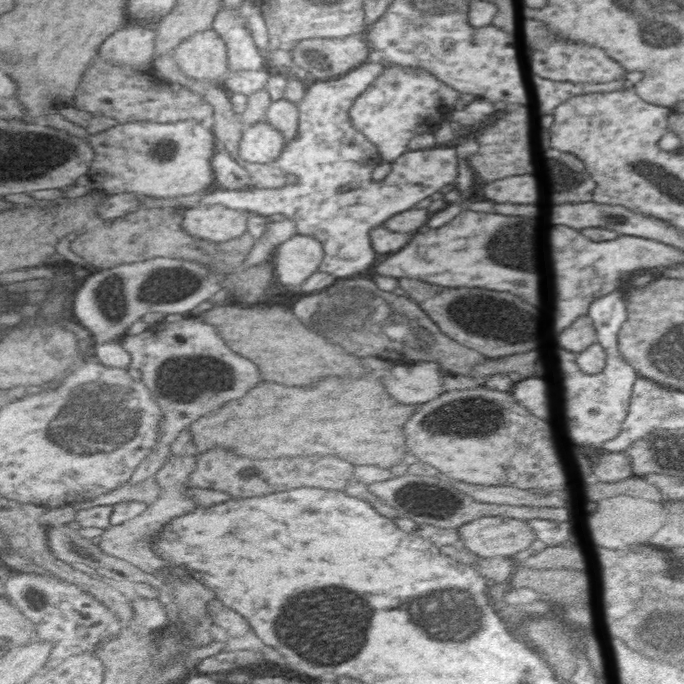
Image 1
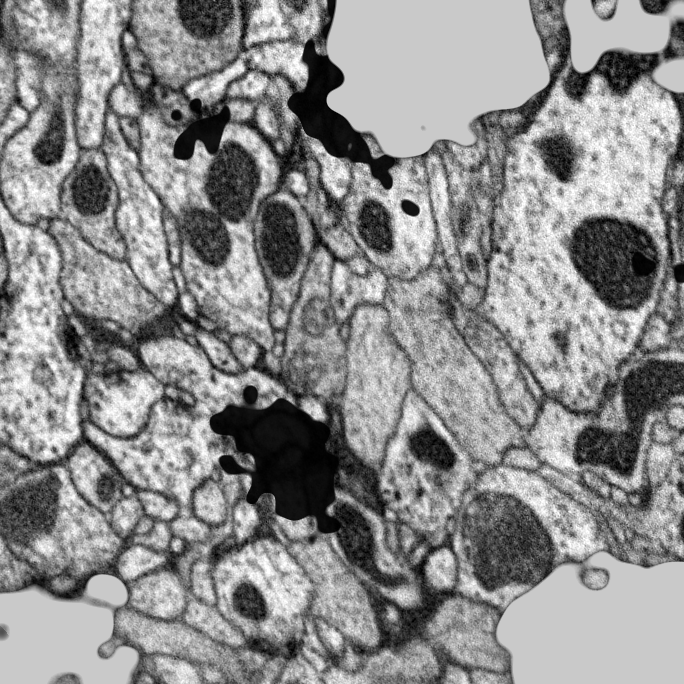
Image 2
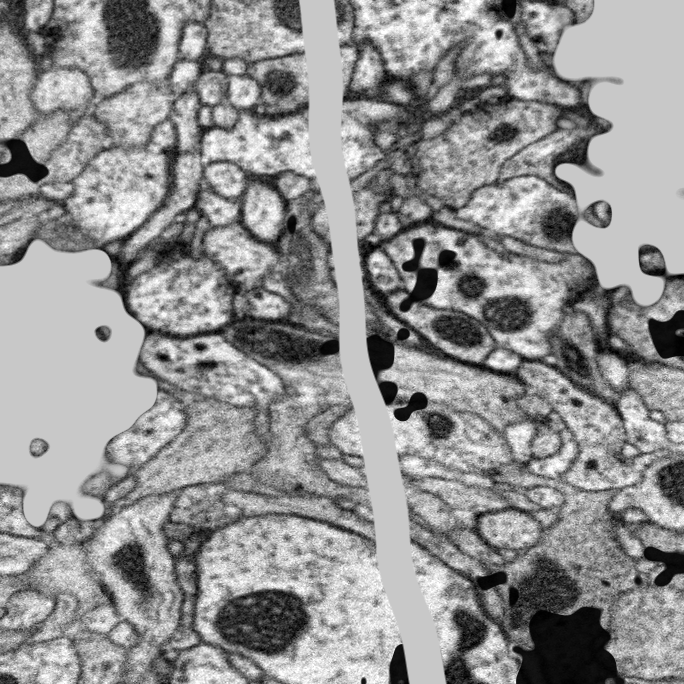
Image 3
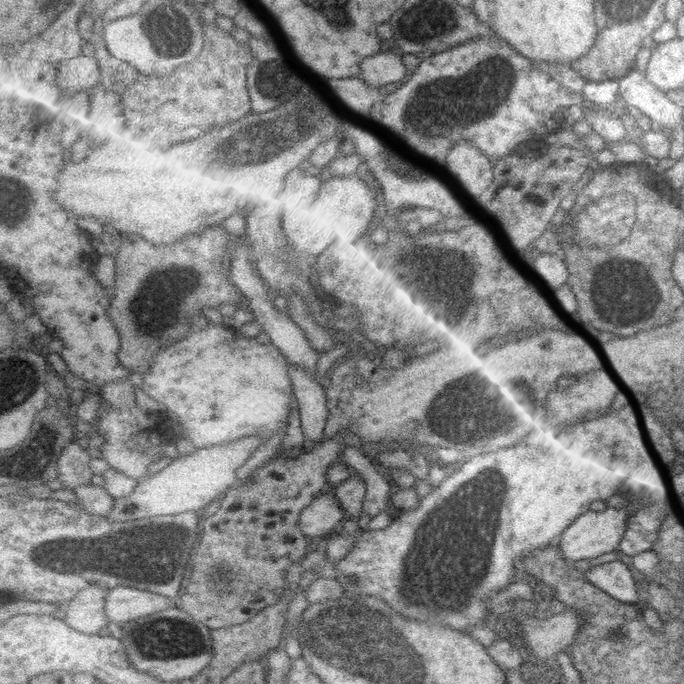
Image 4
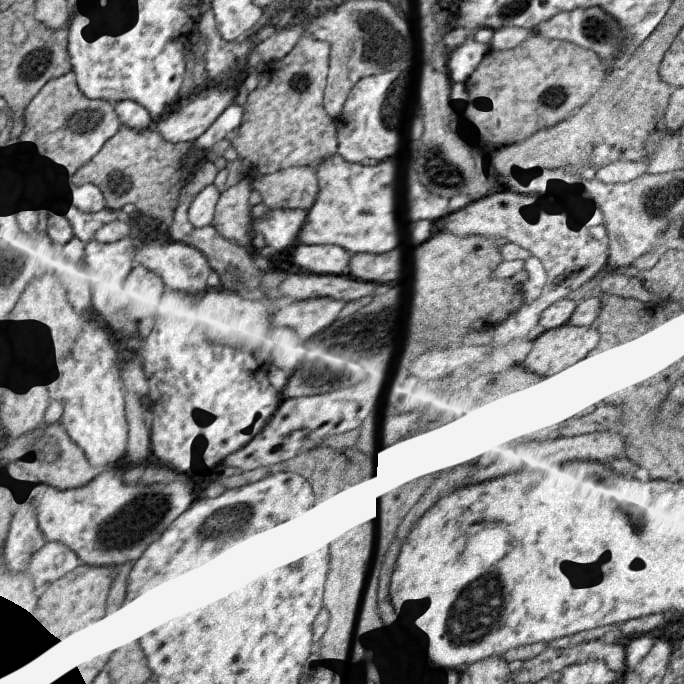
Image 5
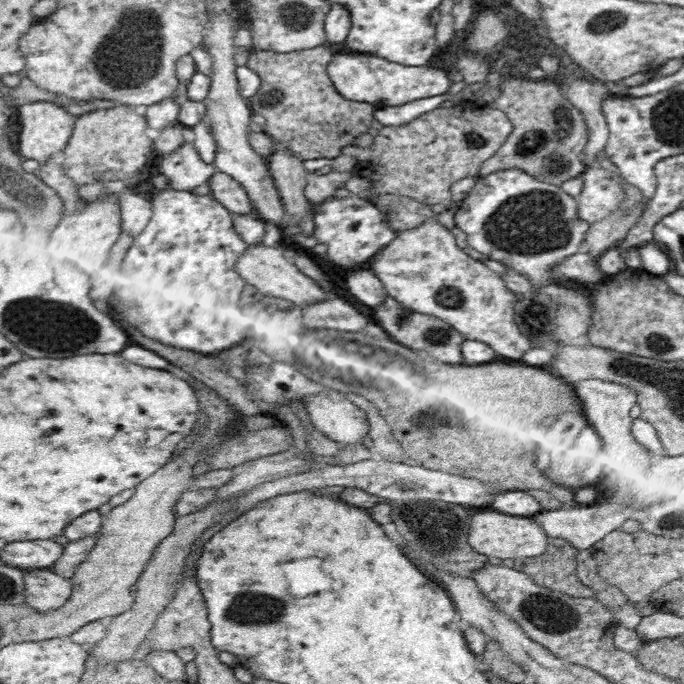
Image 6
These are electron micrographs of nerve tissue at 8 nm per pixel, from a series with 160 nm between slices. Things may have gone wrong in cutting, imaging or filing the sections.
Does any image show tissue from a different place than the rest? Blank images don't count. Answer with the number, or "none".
4

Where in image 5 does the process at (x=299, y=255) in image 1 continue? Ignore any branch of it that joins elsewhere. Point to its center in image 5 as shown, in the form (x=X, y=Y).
(x=182, y=264)

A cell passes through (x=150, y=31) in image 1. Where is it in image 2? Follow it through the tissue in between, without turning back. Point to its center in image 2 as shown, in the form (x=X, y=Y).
(x=177, y=673)

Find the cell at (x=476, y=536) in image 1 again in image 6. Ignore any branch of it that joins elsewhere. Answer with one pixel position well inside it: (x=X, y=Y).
(x=497, y=535)

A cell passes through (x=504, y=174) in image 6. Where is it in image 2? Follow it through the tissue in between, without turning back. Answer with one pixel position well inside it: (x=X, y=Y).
(x=139, y=214)

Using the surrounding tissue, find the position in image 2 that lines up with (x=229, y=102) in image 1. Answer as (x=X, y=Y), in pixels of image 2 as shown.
(x=173, y=550)

